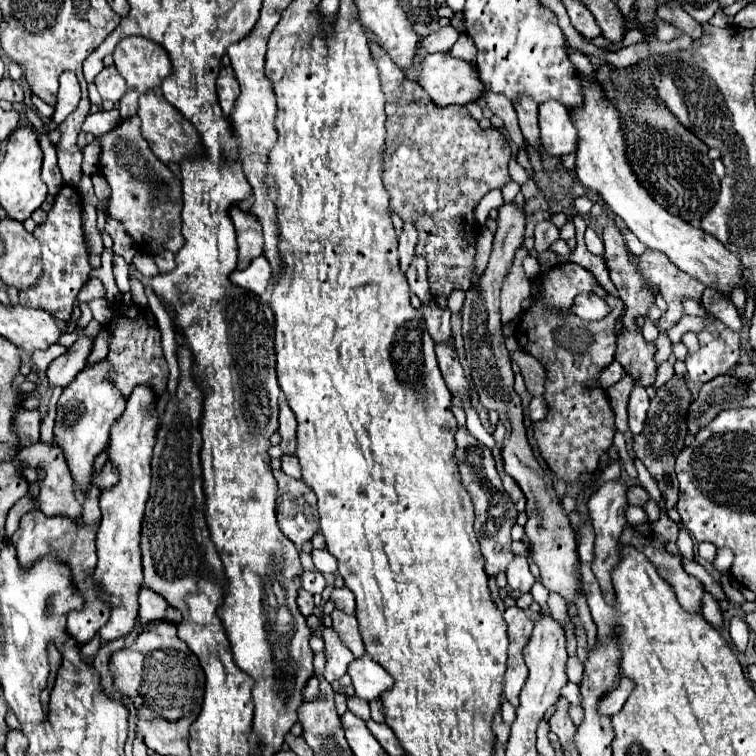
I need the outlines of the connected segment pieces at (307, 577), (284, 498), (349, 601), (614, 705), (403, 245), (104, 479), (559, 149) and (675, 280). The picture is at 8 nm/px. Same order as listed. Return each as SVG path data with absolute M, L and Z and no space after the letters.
M304 570L300 580L302 580L302 588L308 590L310 594L320 594L324 590L324 586L326 586L324 576L318 570Z
M274 470L274 478L278 482L278 526L286 538L290 538L296 546L302 546L318 532L316 496L306 482L294 480L282 470Z
M334 588L330 594L330 602L346 614L354 614L354 594L348 588Z
M628 678L620 680L618 686L610 692L606 692L600 702L598 702L598 714L602 716L614 716L616 712L622 710L624 702L628 700L628 694L632 692L632 682L628 682Z
M404 224L404 230L398 238L398 252L400 252L400 270L406 274L414 260L414 246L416 246L416 228L412 224Z
M106 464L100 474L94 474L92 476L92 484L100 486L100 490L104 490L108 486L114 486L116 484L116 470L112 470L112 466Z
M552 100L544 102L544 106L538 106L540 110L540 136L542 136L542 148L550 156L566 156L576 152L578 148L578 130L572 124L570 110Z
M646 250L642 256L638 256L636 270L654 290L658 290L658 294L668 304L666 312L656 322L656 328L660 332L666 332L668 328L678 324L678 320L684 316L682 302L686 298L700 302L702 292L706 290L706 284L684 274L678 266L668 260L666 254L656 250Z

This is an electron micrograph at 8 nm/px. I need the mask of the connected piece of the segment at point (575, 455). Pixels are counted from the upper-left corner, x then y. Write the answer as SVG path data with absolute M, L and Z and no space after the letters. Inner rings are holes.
M566 262L556 266L544 278L544 294L534 296L532 308L522 314L520 324L516 326L516 338L520 346L536 356L546 372L546 392L544 398L550 406L548 416L540 422L534 422L534 438L538 442L542 458L564 482L576 484L582 474L590 474L598 468L598 458L602 450L608 450L614 436L614 412L611 410L606 392L598 388L598 374L614 360L616 352L616 334L614 322L620 316L624 304L620 298L614 298L602 290L596 278L582 266ZM580 292L594 292L610 306L606 318L588 322L570 312L574 298ZM562 308L566 316L558 316L556 310Z

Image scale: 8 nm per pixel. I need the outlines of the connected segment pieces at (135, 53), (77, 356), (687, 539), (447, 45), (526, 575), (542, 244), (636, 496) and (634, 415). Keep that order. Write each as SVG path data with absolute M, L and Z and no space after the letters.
M126 36L118 42L116 50L112 52L114 56L114 66L120 72L120 76L126 80L126 94L122 96L122 100L118 102L118 110L120 110L120 118L132 118L136 114L136 106L138 106L138 98L140 94L144 94L150 88L158 88L160 82L170 74L170 58L166 54L166 50L162 46L158 46L156 42L142 38L142 36Z
M78 338L66 350L66 354L52 360L52 364L46 370L48 386L50 388L58 388L58 386L66 388L74 380L74 376L84 370L84 364L86 364L90 350L92 350L92 340L90 338Z
M681 530L677 539L680 552L690 560L696 560L694 556L694 542L686 530Z
M452 26L441 27L436 34L422 37L420 45L429 53L447 52L458 40L460 33Z
M516 556L516 558L510 562L510 566L508 566L508 570L506 570L506 576L508 576L508 586L512 588L512 592L514 592L516 596L530 592L534 580L536 580L536 578L532 576L530 568L528 568L528 560L522 558L522 556Z
M543 220L536 225L534 232L534 248L538 252L548 250L548 246L560 238L560 230L549 220Z
M632 486L632 490L628 490L628 502L632 506L644 506L648 500L650 500L650 494L642 486Z
M634 384L634 390L632 390L630 402L628 402L628 428L632 430L632 434L640 434L644 430L648 404L650 404L650 400L648 400L646 388L640 384Z

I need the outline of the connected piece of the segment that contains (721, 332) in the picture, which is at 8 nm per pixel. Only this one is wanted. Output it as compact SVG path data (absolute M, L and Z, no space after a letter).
M720 320L708 324L708 328L698 334L698 340L700 350L686 356L686 378L694 388L710 382L720 374L726 374L740 358L740 336Z

